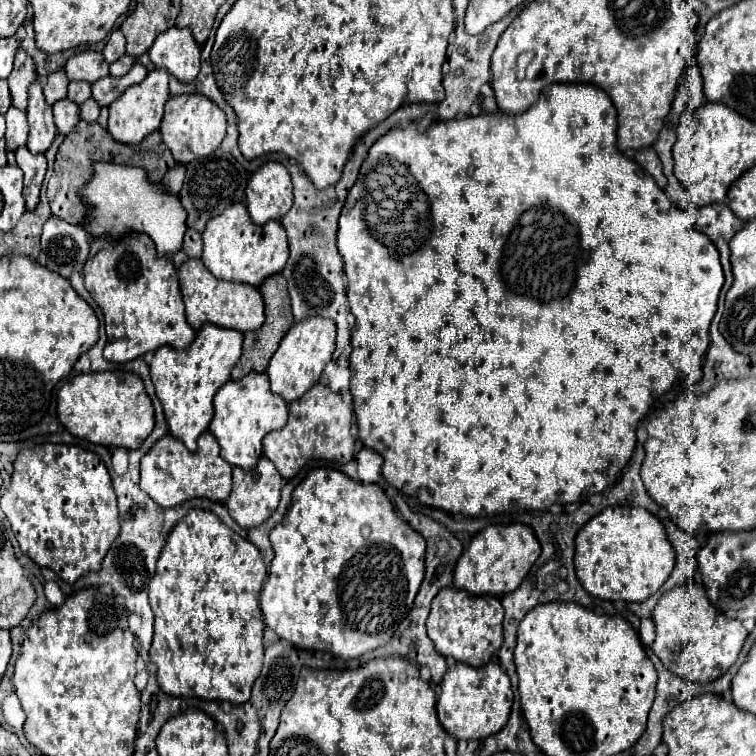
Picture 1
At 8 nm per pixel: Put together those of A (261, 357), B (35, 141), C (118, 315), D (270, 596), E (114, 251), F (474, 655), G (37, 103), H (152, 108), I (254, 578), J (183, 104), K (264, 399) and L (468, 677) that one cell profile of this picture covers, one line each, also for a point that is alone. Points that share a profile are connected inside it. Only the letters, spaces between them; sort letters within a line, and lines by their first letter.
A
B G
C E
D
F
H
I
J
K
L

